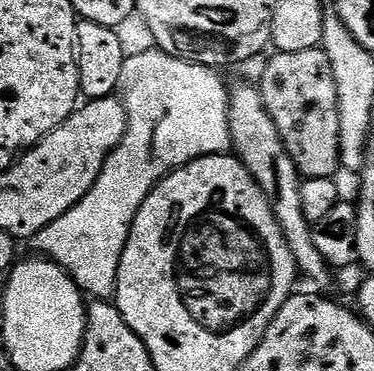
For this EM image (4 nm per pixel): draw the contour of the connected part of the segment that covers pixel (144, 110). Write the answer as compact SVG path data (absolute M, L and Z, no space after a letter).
M157 47L149 48L150 49L144 50L143 53L131 52L124 63L124 71L120 71L120 79L122 80L124 90L126 89L126 97L124 96L124 104L126 106L126 133L122 136L122 142L108 155L108 159L100 171L100 175L96 179L96 183L88 191L88 195L84 195L84 199L80 199L80 203L73 205L64 215L60 215L60 219L56 219L51 225L44 227L44 231L40 231L32 238L32 245L34 245L33 252L35 254L55 261L65 273L70 275L79 289L82 290L83 294L89 295L94 299L113 298L116 287L118 286L120 255L124 255L124 247L128 243L128 235L132 231L132 223L136 219L136 215L140 211L144 199L148 199L148 195L154 189L155 185L157 185L166 174L174 172L175 169L186 165L189 161L197 161L200 157L226 155L229 154L232 149L230 139L230 89L228 85L222 82L222 77L218 74L221 72L219 72L217 68L209 65L197 65L191 61L173 57Z

